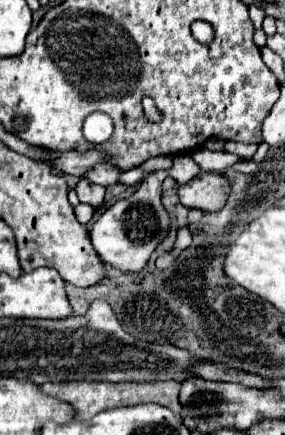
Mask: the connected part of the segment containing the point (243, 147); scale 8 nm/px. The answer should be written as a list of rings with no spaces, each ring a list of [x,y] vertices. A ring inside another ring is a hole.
[[[227,141],[225,149],[229,153],[235,153],[235,155],[241,155],[243,159],[251,159],[257,151],[257,145],[255,143],[235,143],[235,141]]]

